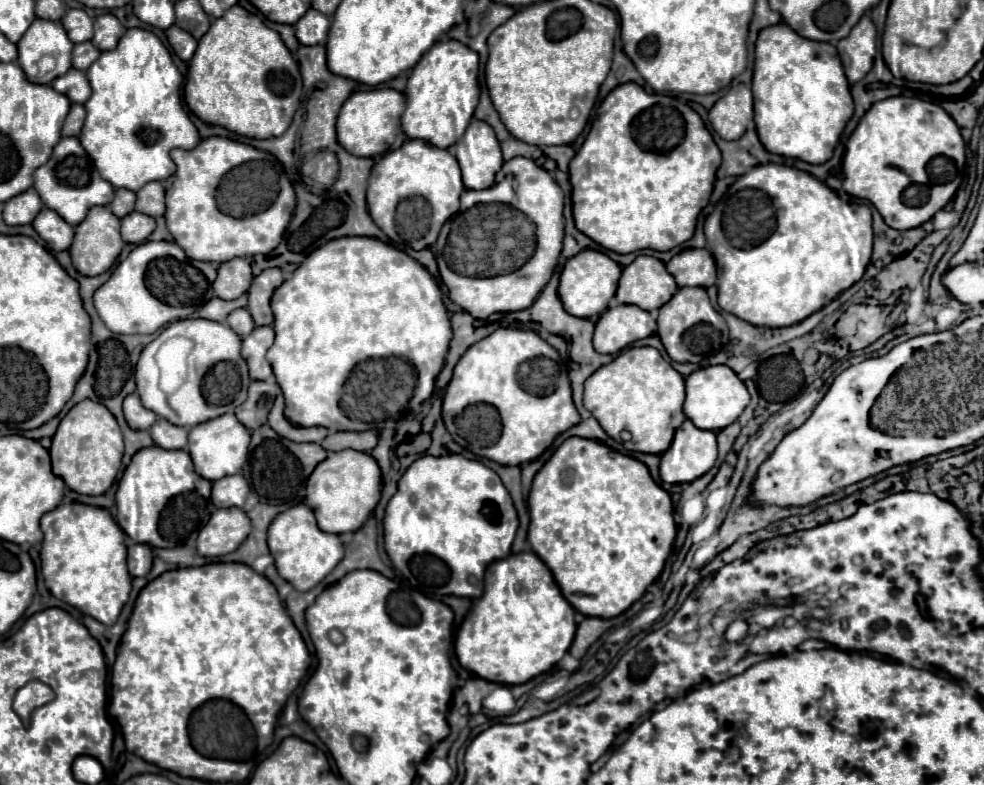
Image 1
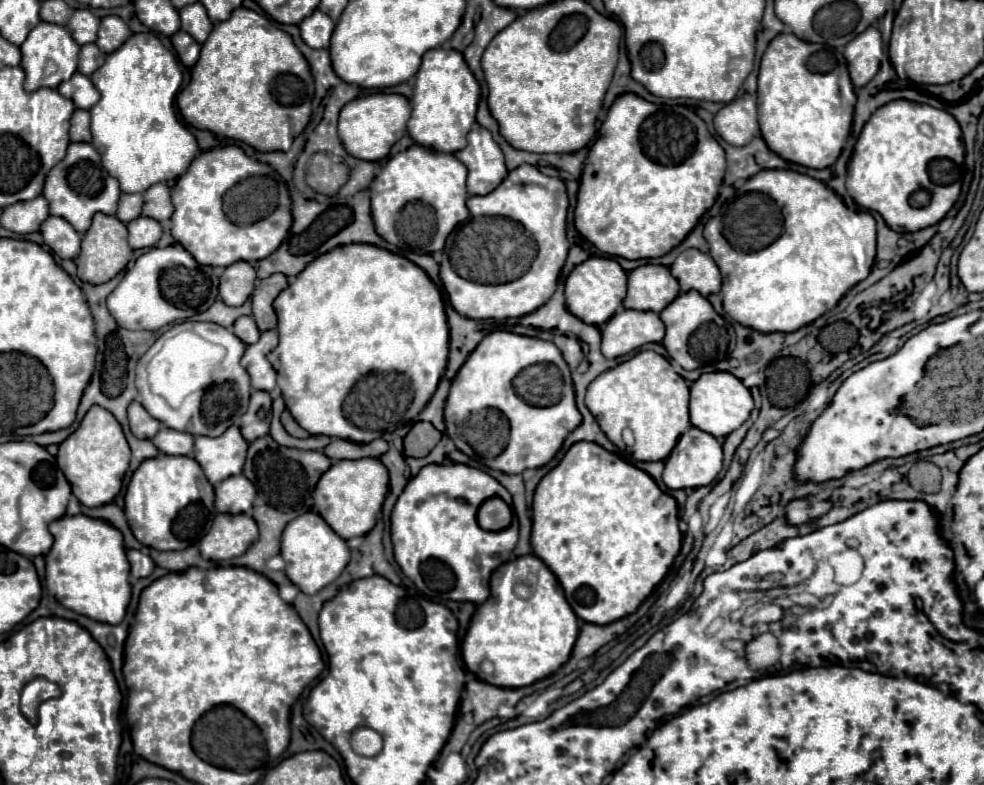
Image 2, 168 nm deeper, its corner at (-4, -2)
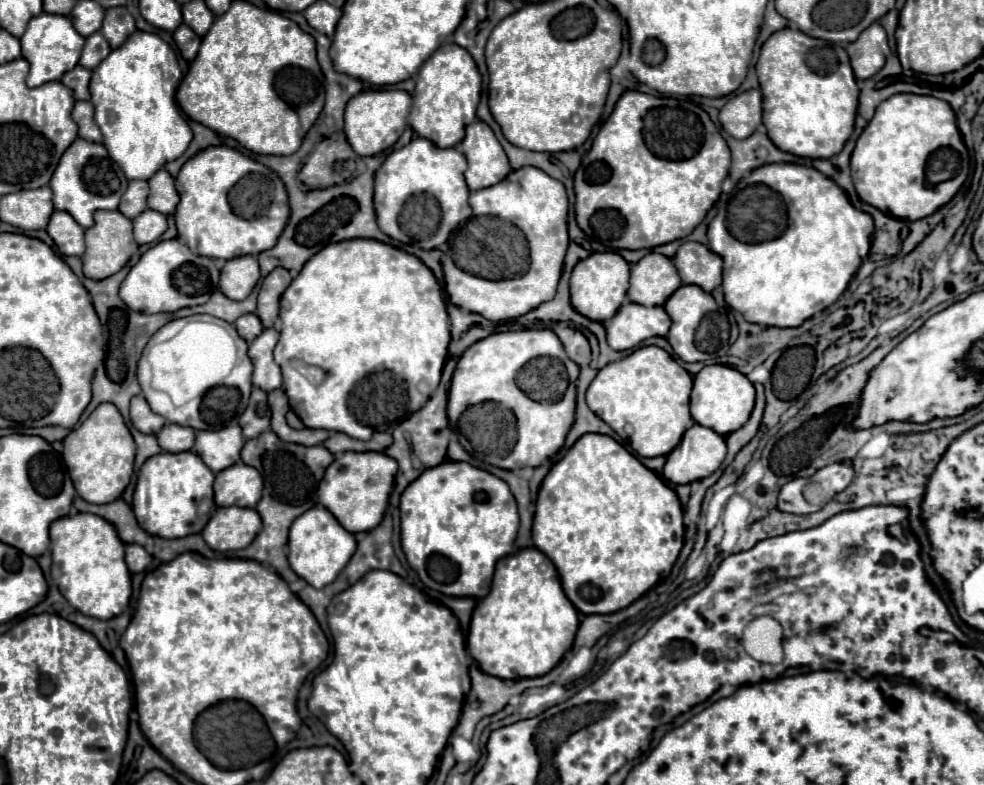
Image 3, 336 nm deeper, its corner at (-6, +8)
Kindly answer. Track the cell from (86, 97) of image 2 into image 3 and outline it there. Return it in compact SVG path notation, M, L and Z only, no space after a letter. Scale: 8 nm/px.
M76 66L74 70L62 76L62 84L74 92L74 100L90 100L88 82L90 82L90 72L84 70L82 66Z

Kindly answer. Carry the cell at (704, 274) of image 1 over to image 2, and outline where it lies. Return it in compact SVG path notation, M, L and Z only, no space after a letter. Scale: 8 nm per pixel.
M684 250L670 266L672 276L680 282L680 290L698 290L702 296L720 292L720 270L714 260L700 250Z

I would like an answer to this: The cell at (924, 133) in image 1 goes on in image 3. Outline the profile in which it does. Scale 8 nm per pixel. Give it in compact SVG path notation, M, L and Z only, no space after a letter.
M894 94L884 100L860 134L850 160L858 196L884 214L902 220L920 220L948 204L968 176L968 150L948 102Z

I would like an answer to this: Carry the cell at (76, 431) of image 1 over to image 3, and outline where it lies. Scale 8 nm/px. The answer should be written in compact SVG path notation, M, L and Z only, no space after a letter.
M106 402L100 404L78 428L64 438L62 458L68 466L68 474L78 496L92 504L104 504L120 498L124 488L130 484L134 472L134 454L136 446L132 434L128 432L116 406Z

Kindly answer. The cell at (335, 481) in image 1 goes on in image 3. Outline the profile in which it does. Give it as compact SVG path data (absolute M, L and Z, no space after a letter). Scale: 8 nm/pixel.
M344 452L328 466L320 486L318 502L334 514L334 518L352 534L368 532L382 522L388 498L394 486L396 460L382 452Z

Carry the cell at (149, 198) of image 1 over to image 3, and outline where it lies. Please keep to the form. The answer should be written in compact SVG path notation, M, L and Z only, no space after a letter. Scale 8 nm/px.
M162 168L158 170L150 180L150 196L148 196L148 208L162 212L162 214L174 214L176 206L180 202L180 196L174 188L174 178Z

